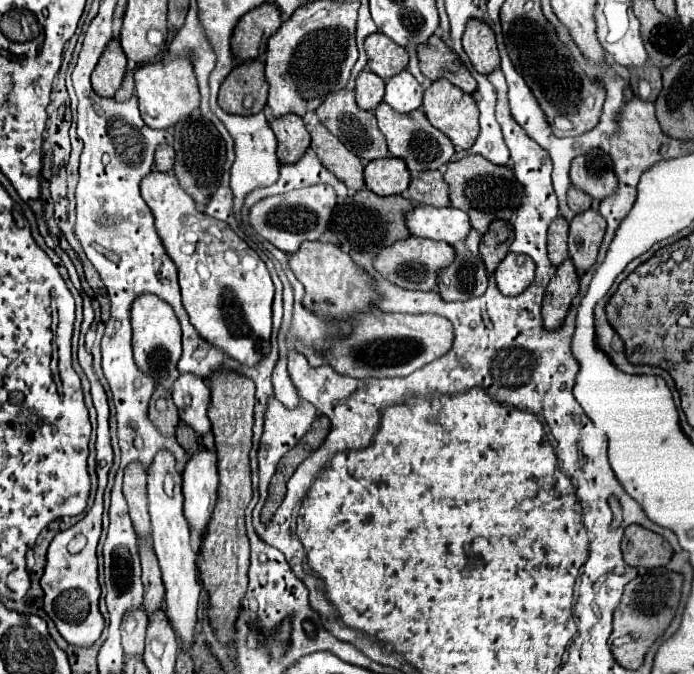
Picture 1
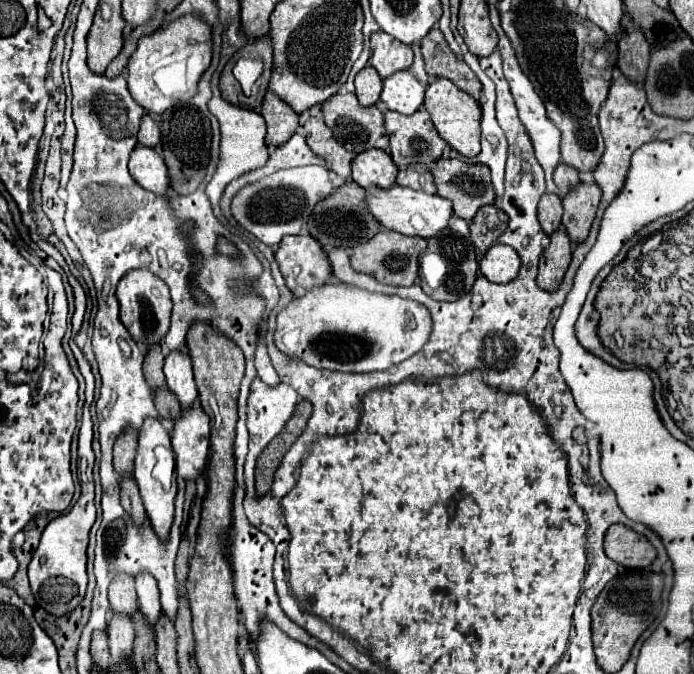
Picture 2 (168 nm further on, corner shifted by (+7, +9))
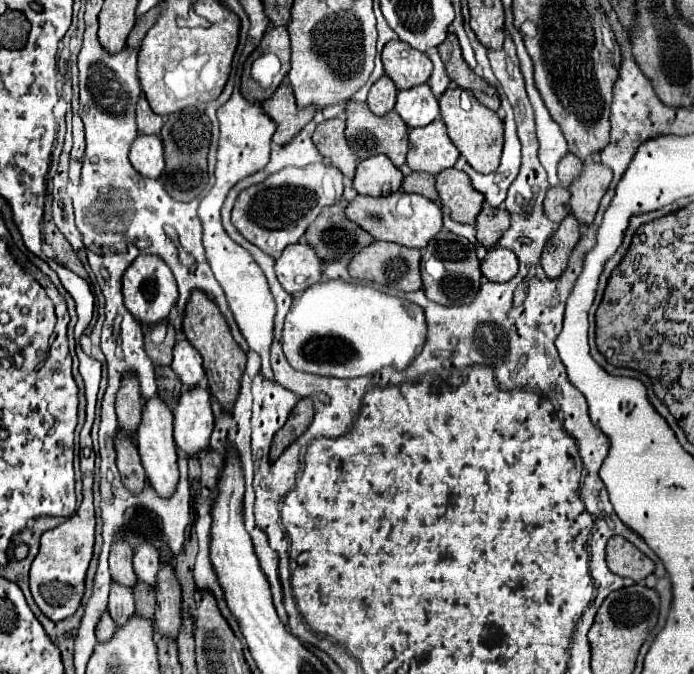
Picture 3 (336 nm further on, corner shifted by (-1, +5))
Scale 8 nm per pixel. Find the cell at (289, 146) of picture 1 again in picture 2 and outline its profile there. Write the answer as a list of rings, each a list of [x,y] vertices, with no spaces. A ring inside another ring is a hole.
[[[270,90],[262,102],[262,116],[268,126],[268,146],[282,146],[298,128],[298,114]]]

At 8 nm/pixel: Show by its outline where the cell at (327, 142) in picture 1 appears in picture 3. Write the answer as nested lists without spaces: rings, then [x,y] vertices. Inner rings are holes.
[[[332,118],[324,120],[316,126],[316,132],[312,136],[318,152],[330,160],[332,166],[336,166],[346,178],[354,178],[358,158],[350,150],[344,138],[344,120],[342,118]]]

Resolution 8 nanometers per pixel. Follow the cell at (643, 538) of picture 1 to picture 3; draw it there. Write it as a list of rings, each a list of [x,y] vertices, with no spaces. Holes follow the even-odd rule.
[[[610,538],[606,546],[606,562],[608,568],[618,576],[628,576],[634,582],[650,576],[654,572],[654,562],[642,554],[632,542],[626,538]]]

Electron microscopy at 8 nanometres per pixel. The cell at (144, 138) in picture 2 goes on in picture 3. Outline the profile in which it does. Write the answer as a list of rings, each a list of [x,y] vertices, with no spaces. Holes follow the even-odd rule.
[[[144,96],[138,100],[136,124],[138,124],[138,132],[146,134],[146,136],[158,136],[162,130],[162,118],[152,112],[152,108],[148,106]]]

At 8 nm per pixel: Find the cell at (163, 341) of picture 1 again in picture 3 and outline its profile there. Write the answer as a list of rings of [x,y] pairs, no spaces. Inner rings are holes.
[[[140,254],[124,272],[122,294],[124,294],[124,304],[132,312],[132,316],[146,326],[154,326],[160,320],[168,320],[170,310],[178,302],[178,288],[170,268],[164,266],[162,258],[148,256],[148,254]]]

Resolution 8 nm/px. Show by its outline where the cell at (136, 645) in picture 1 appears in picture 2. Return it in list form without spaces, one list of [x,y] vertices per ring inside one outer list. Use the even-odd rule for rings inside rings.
[[[118,574],[108,586],[108,598],[110,598],[110,606],[114,612],[130,616],[132,610],[136,610],[138,606],[134,578],[128,574]]]

